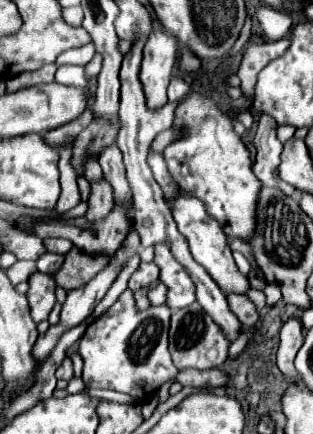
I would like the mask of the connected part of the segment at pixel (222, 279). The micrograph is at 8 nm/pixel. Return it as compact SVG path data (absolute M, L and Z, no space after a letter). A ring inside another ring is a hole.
M180 188L174 202L170 204L170 208L172 208L172 216L174 216L176 224L178 224L180 234L186 236L186 240L190 244L190 252L192 252L194 260L206 268L206 272L216 280L216 284L220 286L222 292L244 294L248 290L248 278L238 272L238 268L234 264L234 258L232 258L228 236L224 234L222 226L206 212L204 202L200 202L198 198L192 198L192 194L186 194Z

